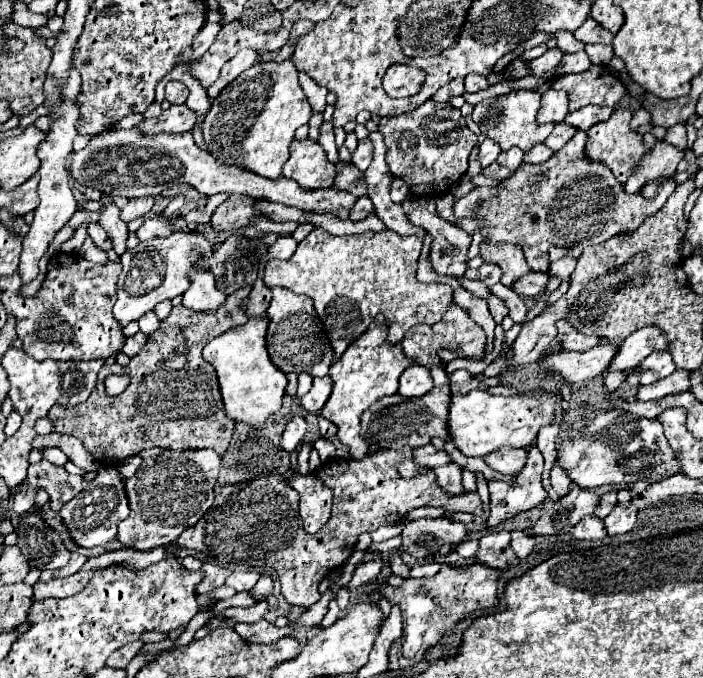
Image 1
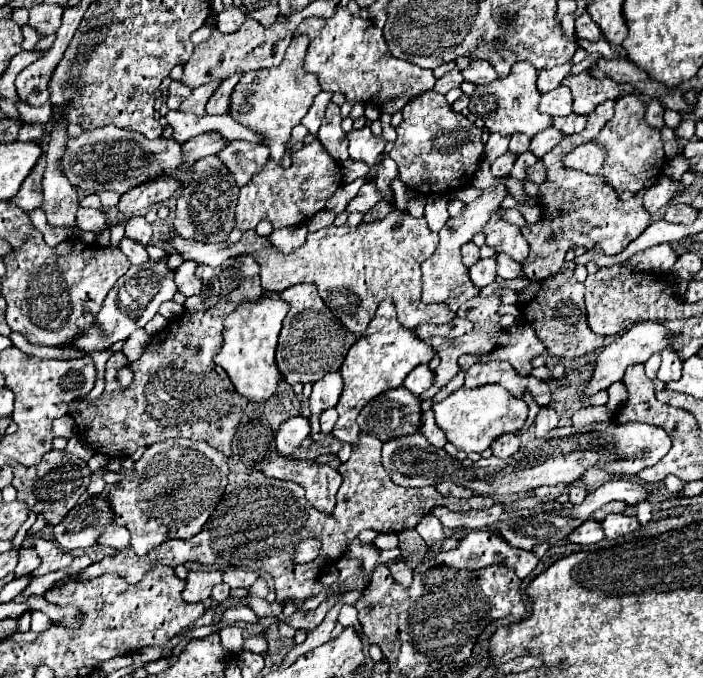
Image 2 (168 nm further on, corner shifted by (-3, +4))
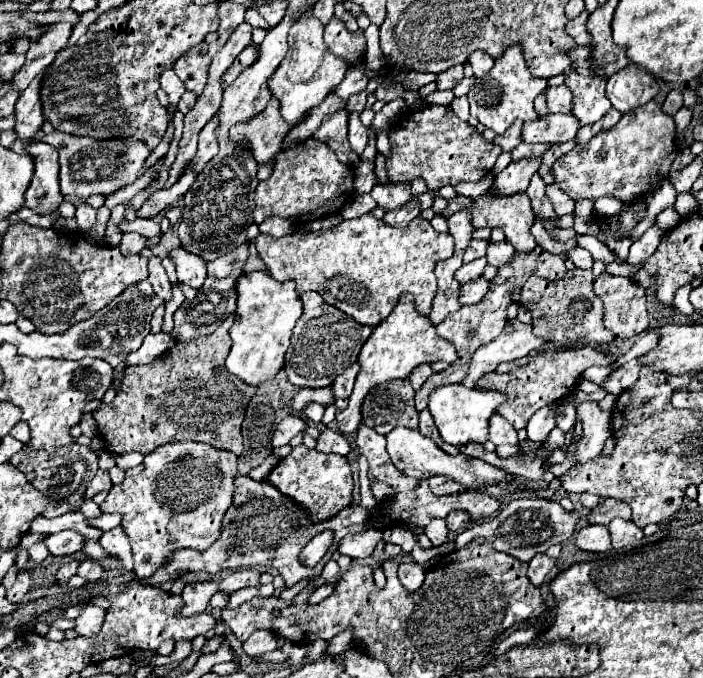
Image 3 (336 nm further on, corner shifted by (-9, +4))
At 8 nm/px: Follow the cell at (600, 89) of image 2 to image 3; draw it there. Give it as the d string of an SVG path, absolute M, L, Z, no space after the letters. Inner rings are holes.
M572 72L564 82L572 94L572 114L580 120L580 124L592 124L600 120L610 110L610 100L606 98L606 78L592 78Z

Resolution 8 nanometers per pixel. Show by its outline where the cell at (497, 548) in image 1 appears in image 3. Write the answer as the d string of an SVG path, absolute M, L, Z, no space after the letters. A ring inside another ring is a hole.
M536 554L528 562L528 578L534 586L540 586L546 578L546 574L554 568L554 558L548 558L546 554Z

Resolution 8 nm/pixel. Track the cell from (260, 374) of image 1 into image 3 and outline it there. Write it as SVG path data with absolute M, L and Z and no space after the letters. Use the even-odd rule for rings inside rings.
M252 272L240 276L236 282L236 290L238 308L236 320L230 328L232 350L226 358L226 368L246 384L260 386L262 382L274 380L274 376L282 370L292 328L302 314L302 304L292 280L278 282L266 272Z

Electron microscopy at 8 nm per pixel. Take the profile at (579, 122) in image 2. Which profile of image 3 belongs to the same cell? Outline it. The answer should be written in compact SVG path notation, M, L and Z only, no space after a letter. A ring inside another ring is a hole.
M548 114L534 122L524 122L522 140L524 142L548 142L557 144L568 142L580 130L580 122L572 114Z

